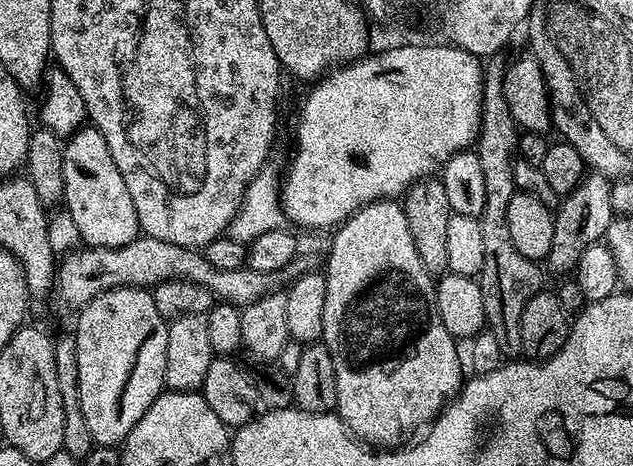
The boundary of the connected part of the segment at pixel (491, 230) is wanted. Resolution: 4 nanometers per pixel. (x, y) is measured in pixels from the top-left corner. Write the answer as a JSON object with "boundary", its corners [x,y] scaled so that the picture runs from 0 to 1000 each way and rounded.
{"boundary":[[[777,116],[766,127],[761,152],[761,247],[755,268],[752,326],[765,369],[765,455],[758,470],[758,500],[765,524],[765,575],[758,590],[768,697],[784,721],[790,755],[812,773],[825,760],[821,738],[821,678],[828,678],[828,652],[858,620],[859,579],[845,556],[828,549],[809,524],[803,500],[803,438],[815,414],[809,386],[809,361],[818,328],[820,273],[803,240],[803,215],[796,206],[796,163],[801,127],[793,116]]]}

